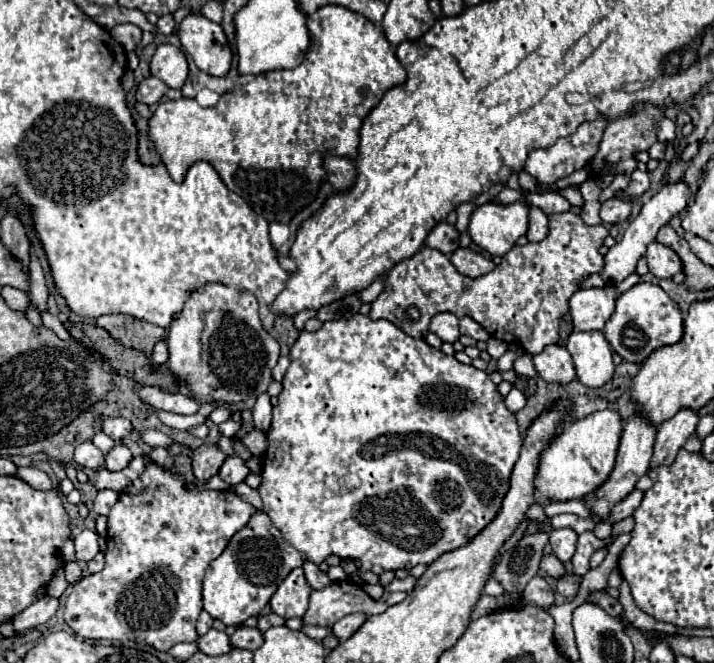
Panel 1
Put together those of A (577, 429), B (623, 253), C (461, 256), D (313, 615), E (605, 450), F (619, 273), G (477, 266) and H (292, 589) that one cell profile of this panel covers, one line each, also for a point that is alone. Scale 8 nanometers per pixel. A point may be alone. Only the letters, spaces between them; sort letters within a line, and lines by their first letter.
A E
B F
C G
D
H

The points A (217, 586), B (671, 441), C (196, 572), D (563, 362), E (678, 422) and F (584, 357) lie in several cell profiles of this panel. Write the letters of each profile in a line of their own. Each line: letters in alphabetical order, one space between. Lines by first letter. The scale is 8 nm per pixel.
A
B E
C
D
F

